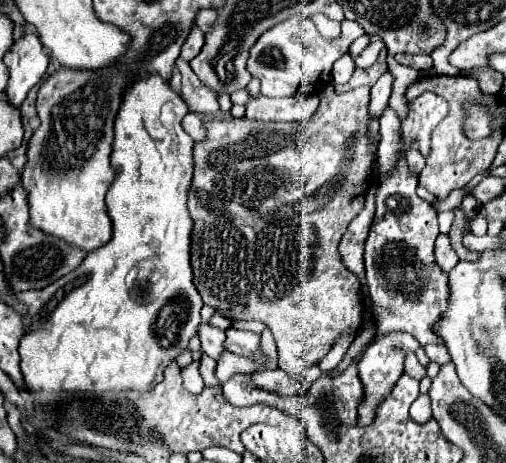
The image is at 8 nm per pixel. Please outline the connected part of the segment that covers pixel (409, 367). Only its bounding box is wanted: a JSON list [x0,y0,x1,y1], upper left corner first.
[404,353,426,379]

